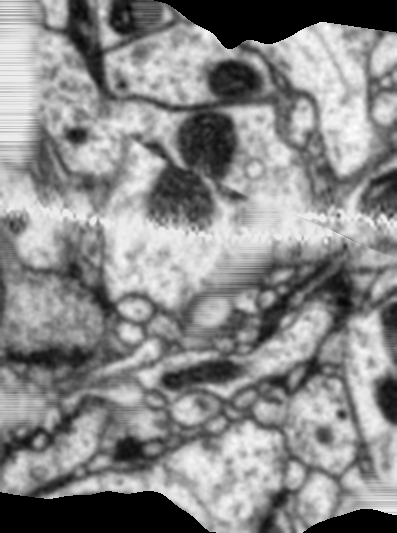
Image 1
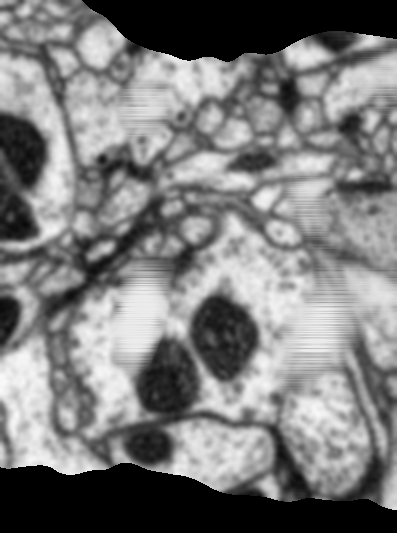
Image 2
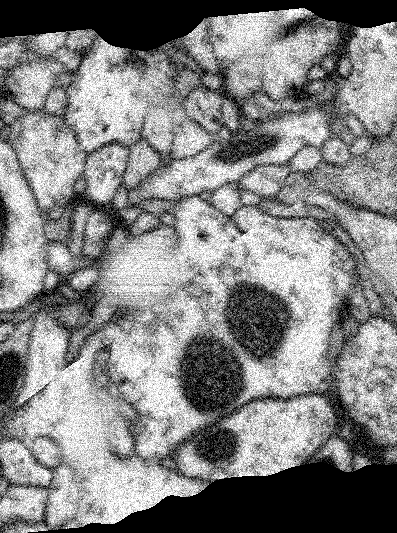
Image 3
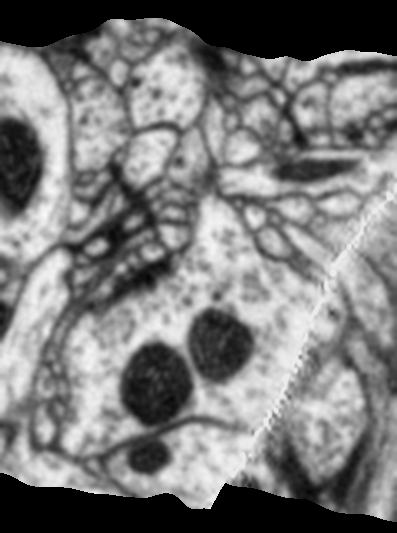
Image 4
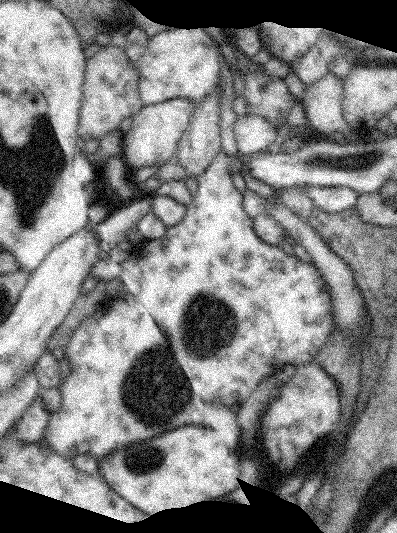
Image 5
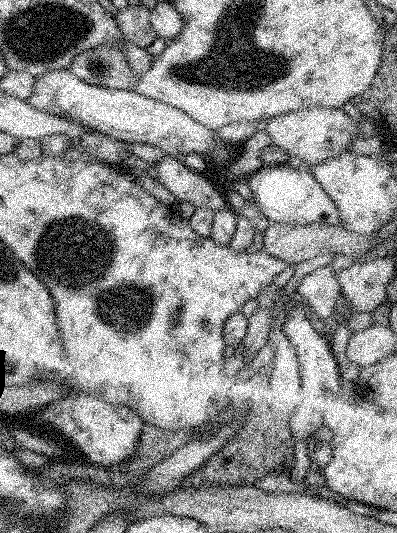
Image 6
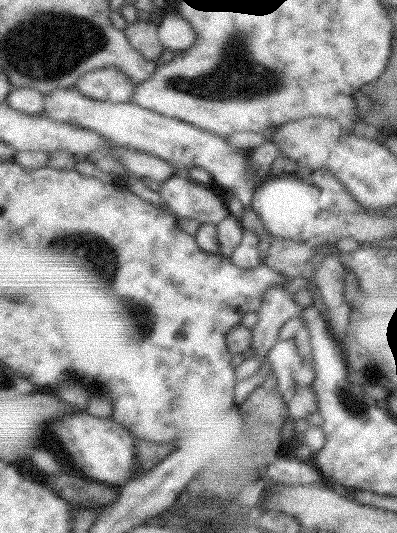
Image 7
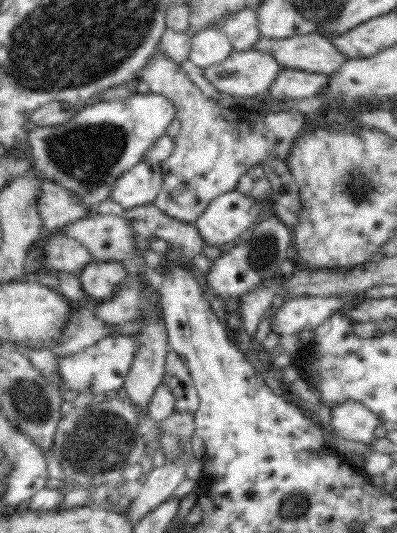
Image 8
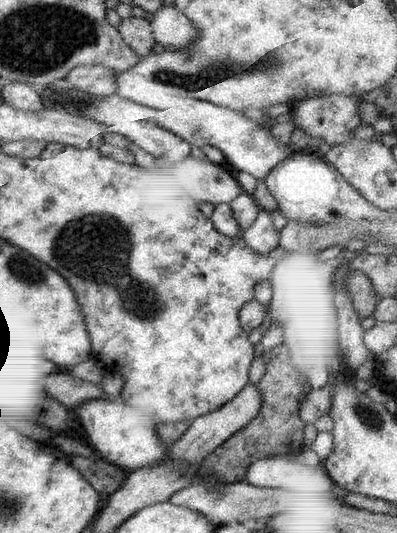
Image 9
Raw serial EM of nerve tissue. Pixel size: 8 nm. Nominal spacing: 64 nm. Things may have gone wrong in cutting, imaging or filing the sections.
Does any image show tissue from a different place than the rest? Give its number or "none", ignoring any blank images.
8

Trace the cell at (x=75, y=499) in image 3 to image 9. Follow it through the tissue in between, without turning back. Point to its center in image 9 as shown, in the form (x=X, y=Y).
(x=56, y=126)

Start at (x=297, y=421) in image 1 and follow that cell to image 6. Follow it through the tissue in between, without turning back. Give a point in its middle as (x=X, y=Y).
(x=316, y=135)

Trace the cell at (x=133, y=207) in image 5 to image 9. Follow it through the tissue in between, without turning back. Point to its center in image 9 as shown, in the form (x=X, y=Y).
(x=205, y=181)

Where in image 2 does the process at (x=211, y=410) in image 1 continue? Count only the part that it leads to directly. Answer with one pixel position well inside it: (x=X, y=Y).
(x=237, y=132)

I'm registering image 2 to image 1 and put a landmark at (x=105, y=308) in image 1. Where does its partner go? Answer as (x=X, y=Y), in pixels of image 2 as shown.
(x=314, y=235)

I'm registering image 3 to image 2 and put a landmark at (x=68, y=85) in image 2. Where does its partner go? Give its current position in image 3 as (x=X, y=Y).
(x=13, y=131)

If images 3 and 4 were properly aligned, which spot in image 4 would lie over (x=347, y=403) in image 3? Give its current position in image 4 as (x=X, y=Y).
(x=286, y=436)

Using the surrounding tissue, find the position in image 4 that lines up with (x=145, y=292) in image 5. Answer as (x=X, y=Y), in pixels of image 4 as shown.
(x=154, y=320)

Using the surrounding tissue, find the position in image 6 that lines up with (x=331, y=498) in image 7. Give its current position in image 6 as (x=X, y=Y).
(x=336, y=512)

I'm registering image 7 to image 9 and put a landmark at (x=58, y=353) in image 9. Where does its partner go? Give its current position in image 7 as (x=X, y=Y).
(x=42, y=373)

